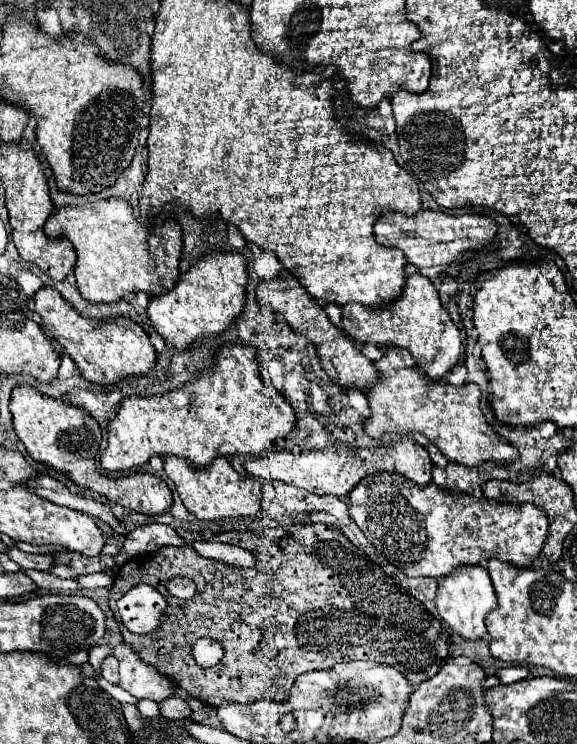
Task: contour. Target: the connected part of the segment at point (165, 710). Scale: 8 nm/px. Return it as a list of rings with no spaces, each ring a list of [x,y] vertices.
[[[166,698],[166,700],[162,700],[162,702],[158,704],[158,708],[160,708],[160,714],[162,714],[164,718],[170,718],[170,720],[186,718],[186,716],[192,714],[192,710],[188,708],[186,700],[182,700],[182,698]]]

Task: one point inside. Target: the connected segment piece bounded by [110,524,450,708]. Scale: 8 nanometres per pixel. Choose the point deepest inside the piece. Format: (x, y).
(309, 603)

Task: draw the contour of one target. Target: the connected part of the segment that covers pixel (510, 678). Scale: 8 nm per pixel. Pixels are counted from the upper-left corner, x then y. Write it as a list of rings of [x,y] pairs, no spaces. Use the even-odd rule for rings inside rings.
[[[522,666],[500,668],[500,670],[496,670],[494,676],[500,680],[500,684],[512,684],[512,682],[518,682],[518,680],[528,678],[528,668],[522,668]]]

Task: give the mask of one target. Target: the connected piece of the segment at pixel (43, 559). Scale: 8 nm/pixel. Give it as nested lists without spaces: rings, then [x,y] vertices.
[[[8,546],[6,554],[22,570],[48,570],[52,566],[52,558],[50,556],[44,556],[44,554],[26,554],[26,552],[18,550],[16,546]]]

